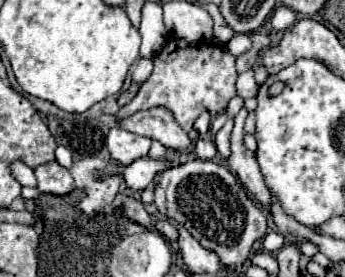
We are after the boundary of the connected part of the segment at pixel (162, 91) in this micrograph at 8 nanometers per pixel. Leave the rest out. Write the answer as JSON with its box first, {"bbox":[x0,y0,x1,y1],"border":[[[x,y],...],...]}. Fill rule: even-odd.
{"bbox":[117,37,237,131],"border":[[[167,37],[163,49],[153,57],[153,65],[155,67],[151,77],[141,85],[139,93],[125,107],[119,109],[117,117],[123,119],[125,115],[131,115],[141,109],[167,107],[173,113],[179,127],[183,131],[191,131],[195,119],[203,111],[209,111],[211,117],[215,117],[223,113],[229,99],[237,95],[235,57],[225,47],[217,47],[213,43],[189,45],[179,37]]]}

